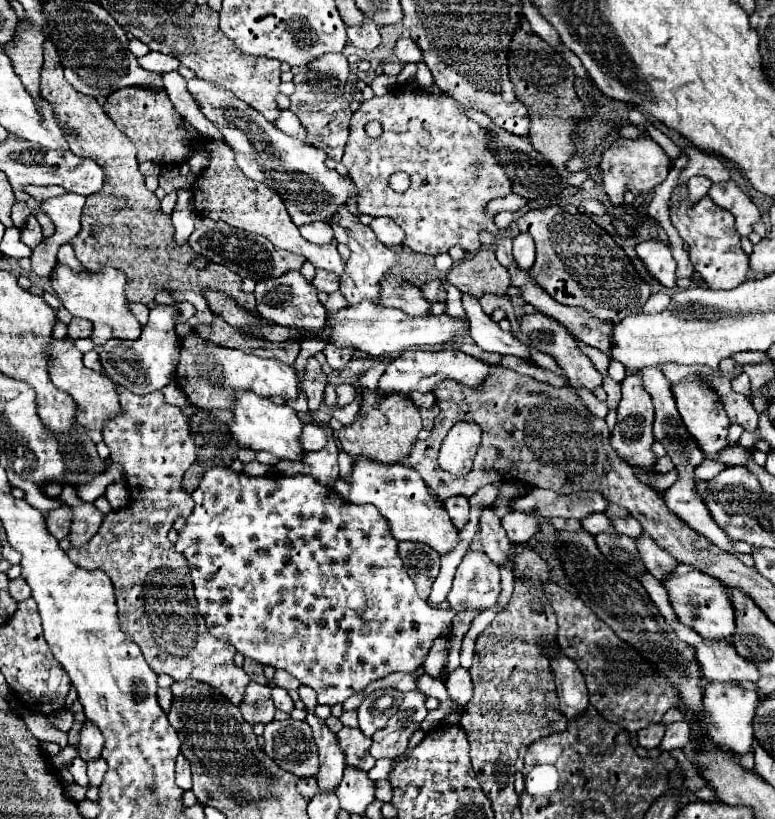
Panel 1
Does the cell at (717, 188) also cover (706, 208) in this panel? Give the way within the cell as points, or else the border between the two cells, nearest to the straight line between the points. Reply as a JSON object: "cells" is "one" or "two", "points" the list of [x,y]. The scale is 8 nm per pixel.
{"cells":"two","points":[[709,194],[716,205],[723,207],[734,215],[736,231],[741,238]]}

